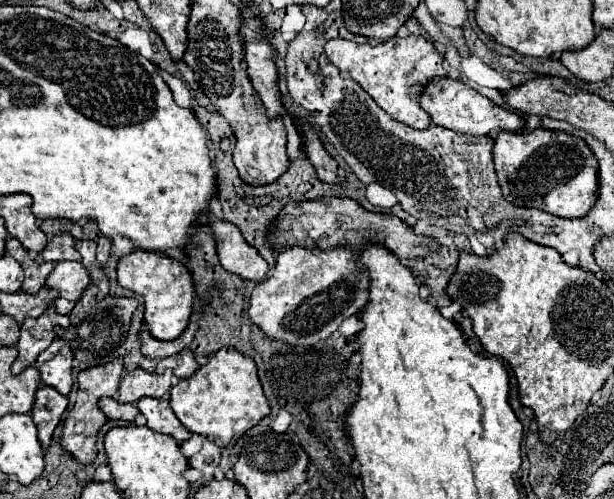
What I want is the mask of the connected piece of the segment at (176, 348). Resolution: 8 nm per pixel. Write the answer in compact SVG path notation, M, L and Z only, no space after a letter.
M193 314L191 316L191 322L187 326L187 330L177 338L177 340L171 340L171 342L159 342L155 340L149 330L145 328L145 324L139 328L139 342L141 342L141 354L145 358L153 358L153 360L161 360L161 358L167 358L167 356L173 356L177 352L181 352L183 348L187 348L195 336L195 328L197 328L197 320L199 320L201 314Z

